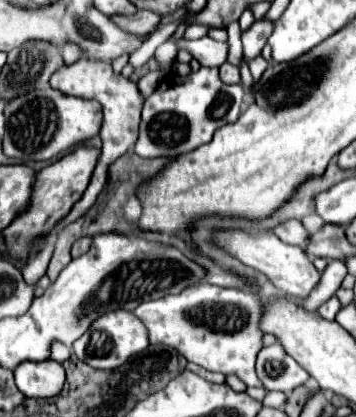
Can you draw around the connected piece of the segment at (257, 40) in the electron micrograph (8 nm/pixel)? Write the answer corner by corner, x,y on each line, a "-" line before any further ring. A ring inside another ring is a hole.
257,20
257,22
253,24
253,28
247,30
247,32
241,36
241,40
243,40
243,56
245,56
247,60
259,56
261,48
265,46
265,42
267,42
267,38
269,38
269,30
267,30
267,28
259,28
259,26
273,26
273,24
267,22
267,20

